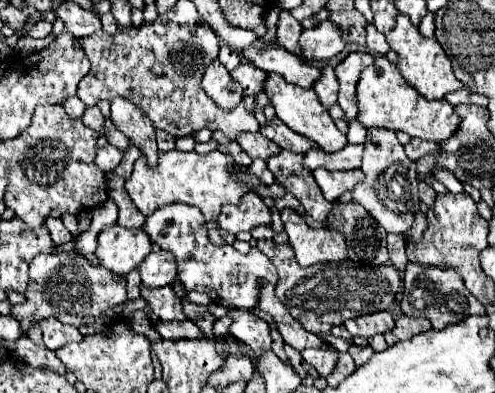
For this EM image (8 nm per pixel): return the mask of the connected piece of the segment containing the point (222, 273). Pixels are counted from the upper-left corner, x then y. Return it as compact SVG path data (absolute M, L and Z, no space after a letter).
M168 204L164 208L158 208L150 216L146 216L142 230L162 250L172 252L178 266L178 280L188 290L208 294L212 302L224 308L232 308L232 306L254 308L258 300L260 276L276 284L276 268L268 260L268 256L262 254L258 248L252 248L248 254L240 254L230 244L214 246L208 238L208 226L204 222L204 216L200 216L198 208L184 206L184 204Z

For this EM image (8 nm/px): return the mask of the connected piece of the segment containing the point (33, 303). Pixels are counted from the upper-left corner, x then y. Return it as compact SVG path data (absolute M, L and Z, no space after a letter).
M52 252L36 254L30 264L30 280L24 292L24 302L12 306L10 314L20 322L20 330L26 336L28 330L44 318L58 318L70 326L82 328L94 324L108 308L126 302L126 280L108 272L106 268L92 266L82 254L76 252Z

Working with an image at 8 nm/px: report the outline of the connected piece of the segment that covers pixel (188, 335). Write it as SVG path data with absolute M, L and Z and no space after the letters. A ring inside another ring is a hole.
M192 320L172 322L172 324L158 322L156 330L160 332L160 336L164 340L198 340L198 338L206 338L206 334Z

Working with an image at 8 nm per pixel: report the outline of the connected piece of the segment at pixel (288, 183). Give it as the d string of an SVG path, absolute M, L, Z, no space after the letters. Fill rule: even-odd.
M282 150L278 156L272 156L272 160L268 160L268 168L276 178L276 184L294 194L312 220L324 222L332 210L332 202L322 196L312 172L302 166L302 156L304 154Z

